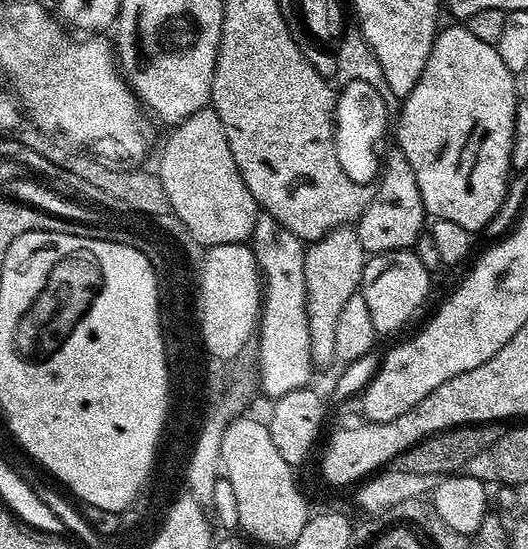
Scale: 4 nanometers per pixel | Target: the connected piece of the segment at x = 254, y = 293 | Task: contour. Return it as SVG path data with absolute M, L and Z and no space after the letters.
M249 243L245 244L221 244L220 246L212 246L205 249L202 253L202 273L200 274L199 282L199 296L197 299L197 308L199 310L198 316L198 331L200 333L200 344L207 348L212 355L218 360L234 360L242 351L246 348L246 343L251 343L252 337L255 335L259 319L262 314L262 294L264 291L264 285L262 277L258 271L258 263L254 257L254 251L250 249Z

